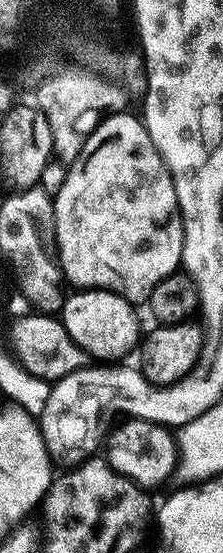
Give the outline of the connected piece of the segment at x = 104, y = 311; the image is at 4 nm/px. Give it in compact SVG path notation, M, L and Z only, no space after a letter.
M85 289L72 291L64 298L59 318L64 322L70 339L89 358L100 363L116 363L128 352L137 348L142 337L140 321L136 318L137 306L109 289Z

